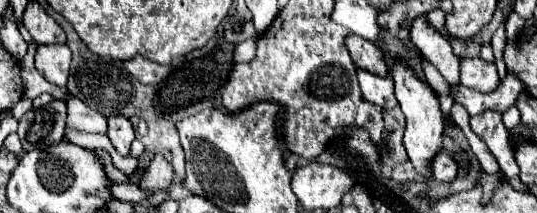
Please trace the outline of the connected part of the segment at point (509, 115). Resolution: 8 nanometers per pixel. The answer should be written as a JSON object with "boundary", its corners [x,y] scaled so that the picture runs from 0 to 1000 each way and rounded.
{"boundary":[[[961,493],[950,502],[935,535],[940,592],[950,610],[970,573],[970,545]]]}

